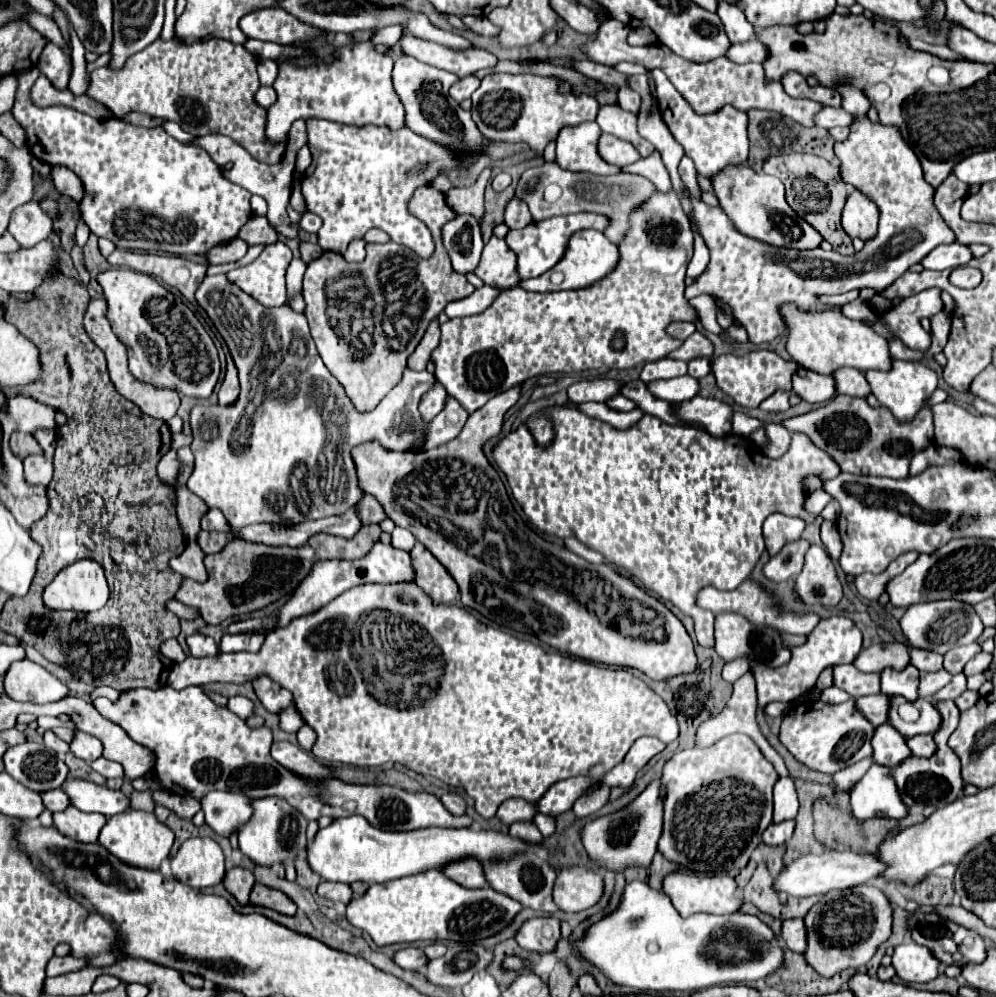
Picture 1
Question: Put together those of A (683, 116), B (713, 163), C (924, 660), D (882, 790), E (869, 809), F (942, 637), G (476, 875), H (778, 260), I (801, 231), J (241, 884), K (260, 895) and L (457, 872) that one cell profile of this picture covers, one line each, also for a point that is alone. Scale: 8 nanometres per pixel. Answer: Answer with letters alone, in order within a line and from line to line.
A B
C
D E
F
G L
H
I
J
K

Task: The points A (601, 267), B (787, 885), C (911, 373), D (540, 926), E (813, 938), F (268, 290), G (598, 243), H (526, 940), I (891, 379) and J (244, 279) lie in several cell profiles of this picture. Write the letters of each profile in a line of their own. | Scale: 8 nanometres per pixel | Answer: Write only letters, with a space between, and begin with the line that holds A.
A G
B
C I
D H
E
F J

